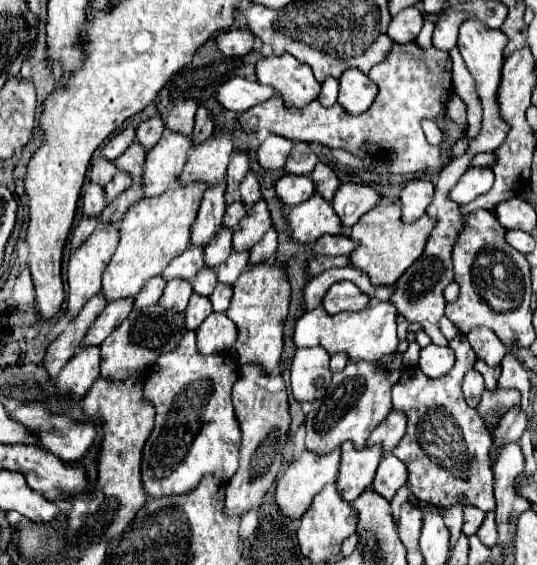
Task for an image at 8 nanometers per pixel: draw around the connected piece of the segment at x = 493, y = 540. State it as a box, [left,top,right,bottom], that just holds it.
[477,512,497,548]

